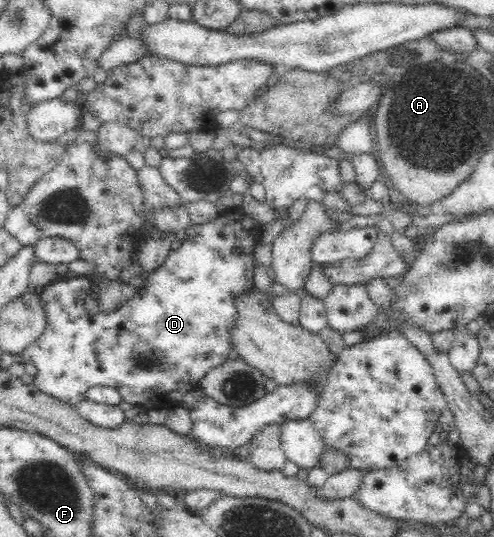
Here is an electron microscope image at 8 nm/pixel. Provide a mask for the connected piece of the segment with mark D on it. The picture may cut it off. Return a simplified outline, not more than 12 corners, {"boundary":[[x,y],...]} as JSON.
{"boundary":[[225,211],[87,314],[47,285],[22,351],[75,405],[169,409],[228,359],[261,225]]}

